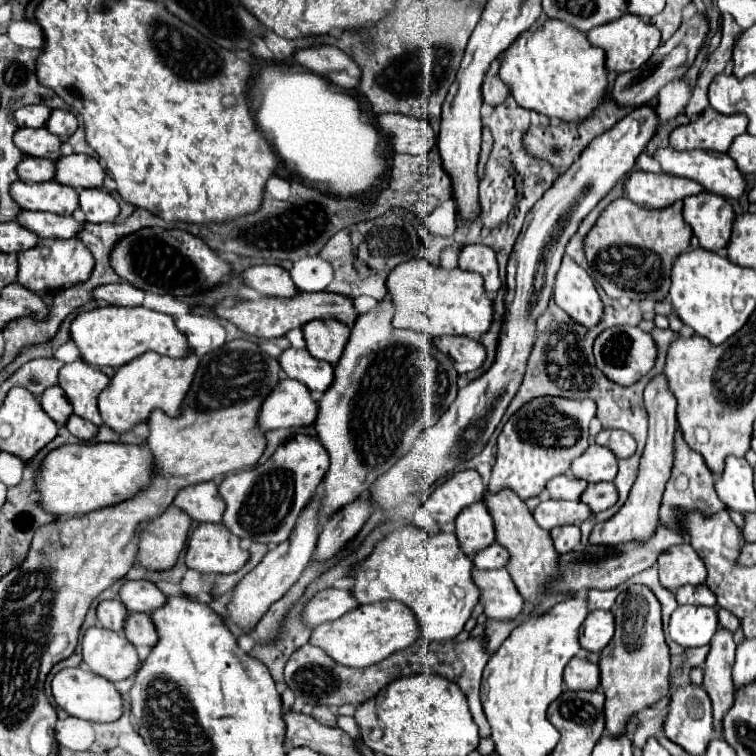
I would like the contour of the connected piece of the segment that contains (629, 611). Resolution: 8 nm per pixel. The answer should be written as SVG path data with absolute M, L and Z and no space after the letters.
M632 585L628 591L622 591L612 607L612 615L616 617L616 633L600 657L600 687L606 695L606 729L612 737L620 737L626 733L632 717L668 695L670 653L664 641L660 603L644 585Z

